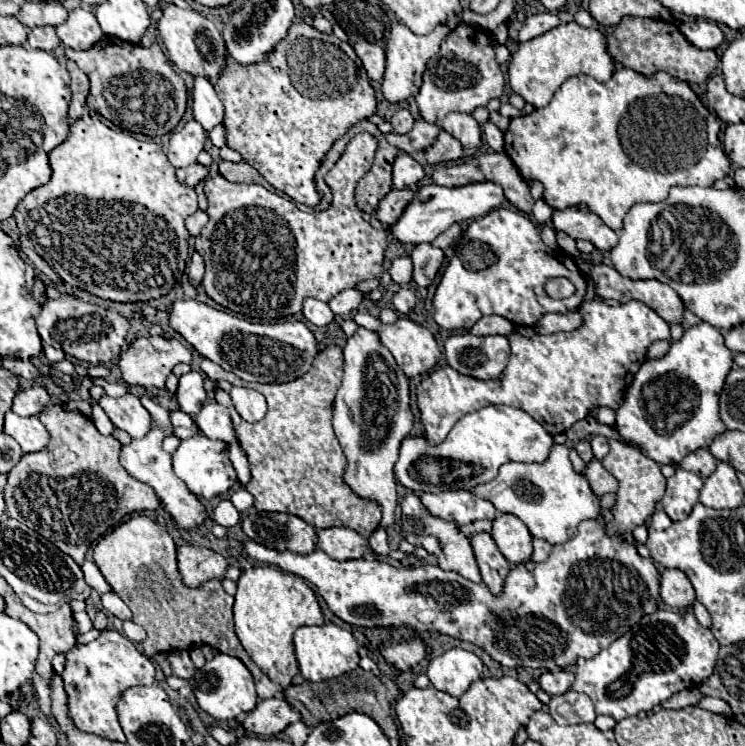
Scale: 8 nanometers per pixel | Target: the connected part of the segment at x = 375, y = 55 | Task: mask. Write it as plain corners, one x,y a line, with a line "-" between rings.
357,42
355,52
359,56
359,60
363,62
363,68
367,72
367,76
371,80
381,82
383,80
383,72
385,72
385,52
381,46
377,44
369,44
369,42

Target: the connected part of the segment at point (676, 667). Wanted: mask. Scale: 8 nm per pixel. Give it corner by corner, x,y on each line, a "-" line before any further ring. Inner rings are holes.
659,608
653,614
645,614
637,626
633,626
627,634
617,638
609,648
601,650
599,656
591,660
579,660
575,664
577,674
573,688
577,692
587,694
593,704
597,714
607,714
615,722
635,716
641,710
651,710
671,698
673,694
693,688
701,684
705,678
713,674
713,668
717,664
717,652
719,652
719,642
715,642
715,636
711,634
709,628
703,628
697,618
693,616
691,610
669,610
669,608

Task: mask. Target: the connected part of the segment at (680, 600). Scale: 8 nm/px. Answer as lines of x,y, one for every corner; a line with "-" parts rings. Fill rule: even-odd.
675,568
663,570
659,578
661,600
671,608
689,608
695,602
695,590
689,578

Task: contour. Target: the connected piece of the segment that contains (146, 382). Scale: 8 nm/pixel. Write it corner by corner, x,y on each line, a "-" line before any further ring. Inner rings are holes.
139,336
121,354
119,368
121,368
121,376
127,384
139,384
147,390
153,390
153,388
163,388
165,386
165,378
171,374
173,366
179,364
179,362
191,362
191,350
187,346
183,346
179,340
161,338
161,336
149,336
149,338

